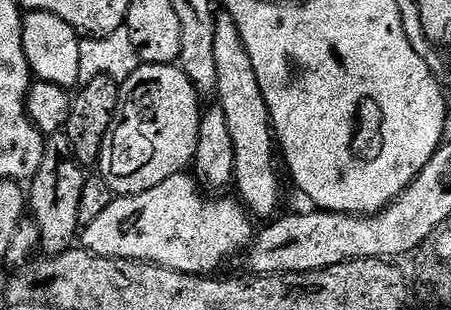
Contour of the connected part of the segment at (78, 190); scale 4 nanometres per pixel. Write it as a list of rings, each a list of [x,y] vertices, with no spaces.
[[[67,134],[47,136],[42,165],[38,165],[38,173],[30,180],[30,215],[40,230],[40,251],[45,256],[61,255],[73,250],[75,243],[72,242],[75,239],[77,242],[81,230],[78,201],[82,199],[85,178],[85,168],[74,157]]]

